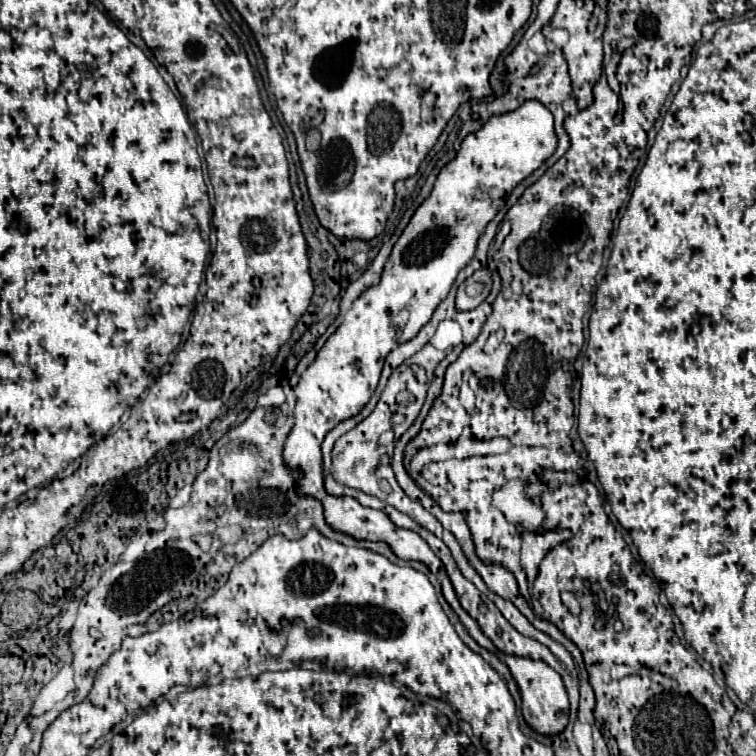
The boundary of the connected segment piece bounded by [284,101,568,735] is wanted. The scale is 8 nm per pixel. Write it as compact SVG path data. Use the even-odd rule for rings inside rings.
M526 101L510 113L490 117L480 131L470 133L462 141L456 157L438 173L430 197L416 209L408 227L396 241L384 265L380 283L366 289L352 303L342 325L328 337L324 347L318 351L316 361L302 373L300 383L296 385L296 423L284 443L286 465L304 473L304 479L300 481L300 493L308 493L322 501L326 523L332 529L348 533L356 539L386 541L400 559L422 561L438 577L442 595L460 617L470 637L508 665L522 695L522 715L526 723L542 735L556 735L568 725L568 695L562 677L544 661L498 651L494 643L480 631L478 623L460 607L446 569L440 569L442 561L432 553L428 543L418 537L418 533L392 525L382 511L362 507L354 497L330 495L324 489L320 445L330 429L334 429L340 421L358 415L368 403L376 391L386 355L400 345L400 337L416 337L418 331L430 321L434 309L446 299L458 271L464 269L474 257L476 243L484 233L484 227L498 213L499 203L505 203L503 201L507 193L522 183L522 179L530 177L556 151L556 145L558 137L554 131L554 115L538 101ZM402 309L410 311L410 319L400 333L392 329L392 319Z

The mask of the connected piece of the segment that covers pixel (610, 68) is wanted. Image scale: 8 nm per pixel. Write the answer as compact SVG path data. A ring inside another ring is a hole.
M617 49L617 52L614 52L613 56L611 57L610 61L604 67L604 73L606 75L608 84L610 88L616 93L618 96L620 95L620 83L616 79L616 70L617 65L619 63L621 57L622 49Z

